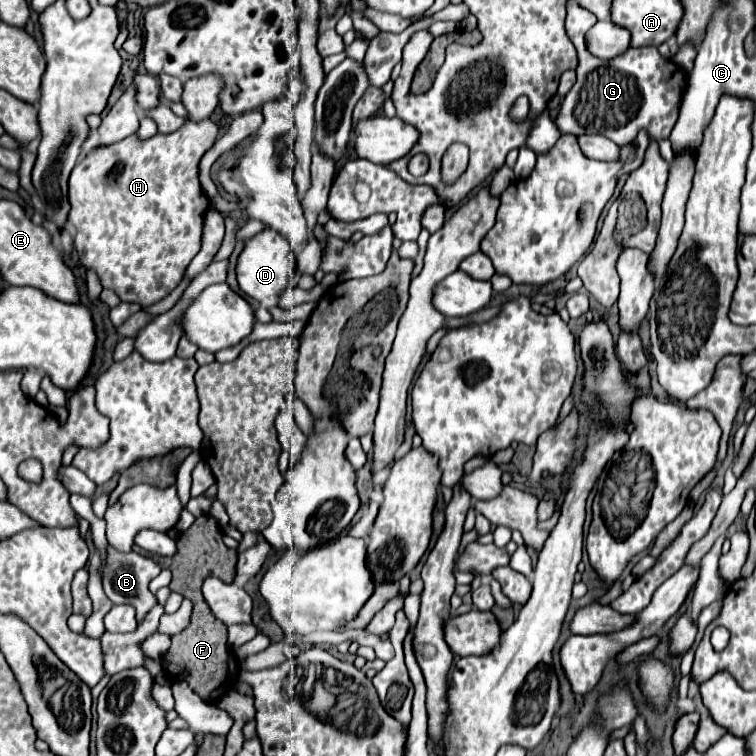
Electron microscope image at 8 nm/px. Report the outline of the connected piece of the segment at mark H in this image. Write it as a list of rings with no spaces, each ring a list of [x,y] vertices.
[[[185,121],[181,129],[169,135],[157,133],[151,139],[131,135],[111,147],[93,147],[71,171],[69,177],[69,223],[75,227],[75,249],[81,263],[95,269],[101,285],[113,289],[121,301],[151,307],[167,297],[183,279],[191,259],[201,251],[203,219],[209,209],[209,197],[201,189],[199,161],[219,135],[217,123]]]

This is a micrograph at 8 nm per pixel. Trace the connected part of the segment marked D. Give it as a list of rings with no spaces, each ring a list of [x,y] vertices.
[[[265,229],[263,233],[251,237],[243,249],[243,253],[237,259],[237,281],[243,293],[257,301],[265,299],[281,299],[285,291],[291,287],[293,279],[297,277],[297,259],[291,253],[291,243],[287,237],[279,235],[277,231]]]

